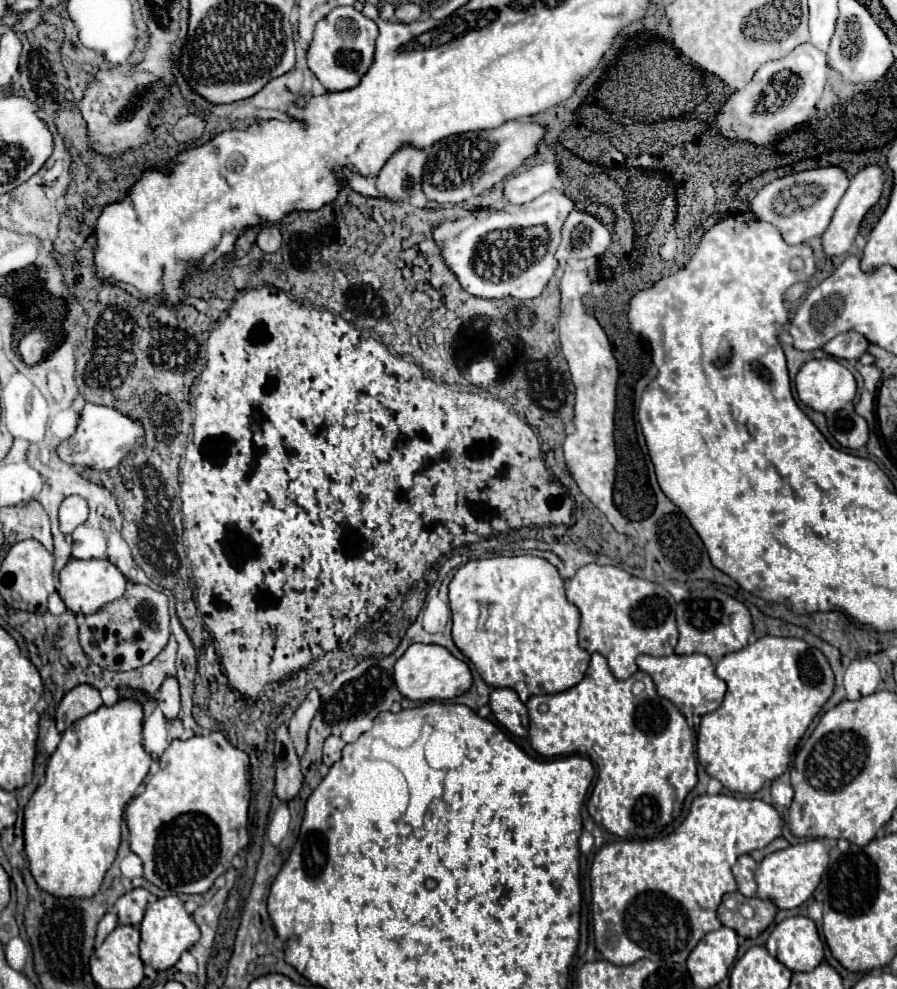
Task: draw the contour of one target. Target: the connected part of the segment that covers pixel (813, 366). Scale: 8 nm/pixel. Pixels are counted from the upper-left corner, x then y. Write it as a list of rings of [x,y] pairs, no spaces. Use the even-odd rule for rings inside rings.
[[[811,359],[795,377],[799,399],[819,411],[833,413],[855,399],[857,383],[853,373],[835,359]]]

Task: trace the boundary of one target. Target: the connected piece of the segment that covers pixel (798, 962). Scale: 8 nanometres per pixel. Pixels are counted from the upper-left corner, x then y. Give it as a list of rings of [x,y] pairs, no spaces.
[[[797,915],[777,923],[765,947],[791,971],[815,969],[823,961],[823,941],[809,917]]]

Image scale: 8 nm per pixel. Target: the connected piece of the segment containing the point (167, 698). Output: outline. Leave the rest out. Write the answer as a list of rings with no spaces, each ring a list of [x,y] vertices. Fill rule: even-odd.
[[[167,677],[157,693],[157,705],[165,713],[169,721],[173,721],[179,715],[181,699],[179,699],[179,681],[177,677]]]

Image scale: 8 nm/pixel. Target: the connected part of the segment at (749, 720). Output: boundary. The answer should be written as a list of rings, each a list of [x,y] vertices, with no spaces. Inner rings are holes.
[[[765,635],[741,651],[727,653],[717,663],[717,677],[727,683],[727,693],[717,711],[701,717],[696,743],[698,763],[729,791],[753,795],[767,781],[781,777],[789,769],[799,739],[833,693],[833,671],[825,655],[817,647],[807,645],[803,639]]]

